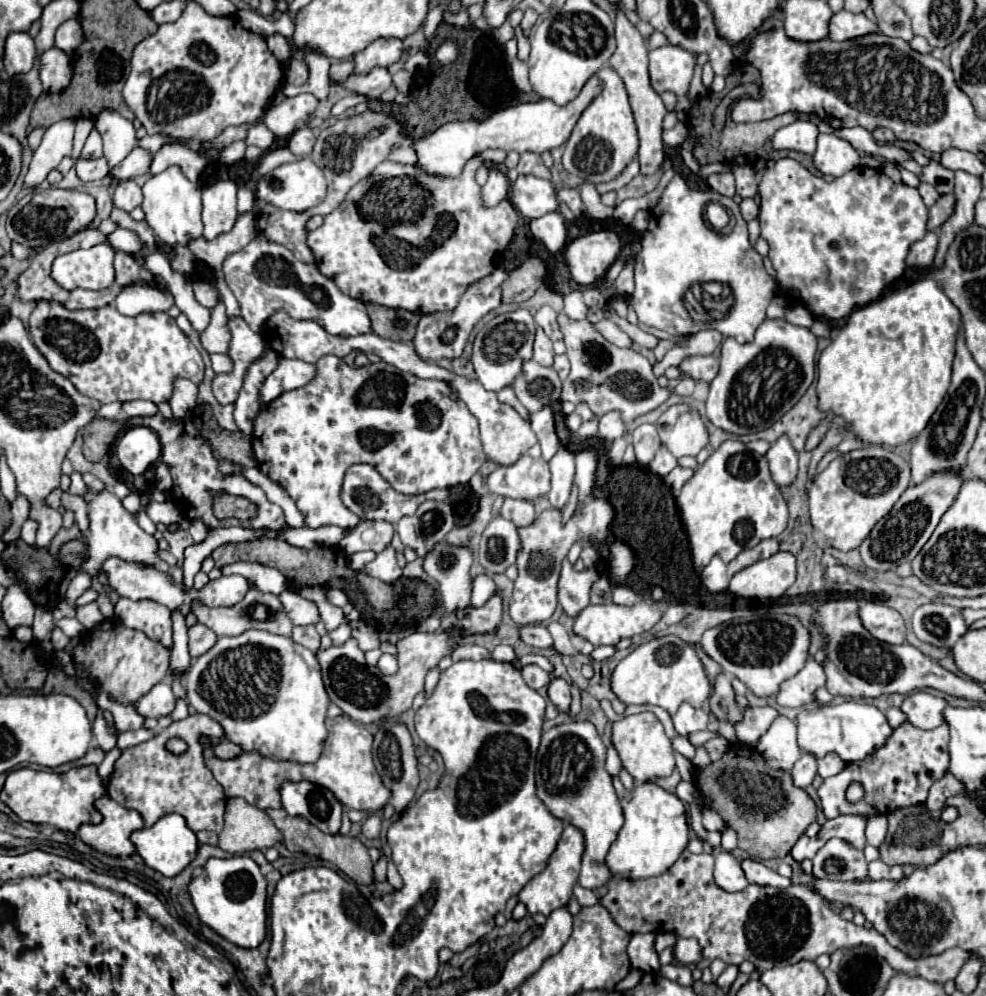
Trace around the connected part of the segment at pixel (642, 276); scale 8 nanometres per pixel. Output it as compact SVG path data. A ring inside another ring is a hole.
M680 174L672 178L668 188L662 194L660 204L650 214L650 226L642 234L642 250L636 256L634 276L636 276L636 290L630 300L634 306L638 320L646 326L670 332L670 334L696 334L702 328L714 328L722 332L722 336L732 336L738 342L752 342L756 328L766 320L766 308L776 292L776 280L764 270L762 258L756 252L756 248L748 240L748 226L746 220L740 216L738 204L734 204L734 216L736 226L730 234L722 234L712 230L704 220L704 206L716 198L716 192L712 190L692 190L684 182ZM704 282L720 282L724 286L730 286L732 290L732 302L728 304L728 310L724 310L724 316L720 320L696 320L696 314L690 312L684 306L684 296L692 288L692 284L704 284Z

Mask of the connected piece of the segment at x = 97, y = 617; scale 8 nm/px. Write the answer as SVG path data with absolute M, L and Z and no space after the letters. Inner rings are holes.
M96 602L87 604L86 606L77 607L76 618L86 628L93 630L99 626L106 618L100 612Z

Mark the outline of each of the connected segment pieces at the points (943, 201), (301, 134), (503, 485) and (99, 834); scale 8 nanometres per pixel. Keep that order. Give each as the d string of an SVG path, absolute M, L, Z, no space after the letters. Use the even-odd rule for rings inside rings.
M944 194L938 198L938 202L930 208L928 218L928 230L938 230L950 216L954 214L954 194Z
M308 126L298 128L290 140L288 140L288 148L296 154L296 156L310 156L312 148L314 148L314 132Z
M524 454L514 466L498 466L488 478L490 494L536 502L550 490L550 468L544 458Z
M102 796L98 798L96 802L96 810L104 816L100 824L84 824L78 828L78 836L82 838L84 844L92 846L94 850L102 852L102 854L108 854L108 856L130 856L134 852L134 844L130 842L130 834L134 830L140 830L144 828L144 822L142 822L142 816L136 812L136 810L128 810L120 804L116 804L110 796Z

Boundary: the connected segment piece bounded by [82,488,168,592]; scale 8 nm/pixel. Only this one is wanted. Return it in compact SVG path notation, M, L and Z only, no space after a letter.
M90 488L84 494L84 500L88 504L88 520L90 520L90 530L88 530L88 538L92 538L92 556L84 562L84 572L88 572L92 576L92 586L102 592L102 586L96 580L96 572L100 568L100 564L110 558L122 558L122 560L130 560L130 562L140 562L140 564L154 564L158 566L162 572L166 572L168 568L164 568L162 560L158 558L158 542L154 536L146 534L138 524L136 518L122 506L122 500L110 492L108 488L100 490L100 492L92 492Z

